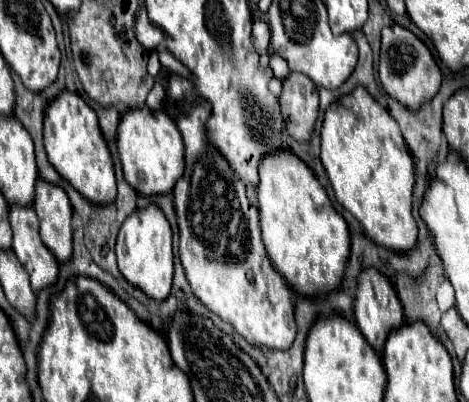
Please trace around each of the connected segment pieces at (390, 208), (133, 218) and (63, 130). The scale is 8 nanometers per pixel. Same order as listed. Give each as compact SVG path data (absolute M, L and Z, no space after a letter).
M355 87L353 93L339 97L325 111L323 127L321 127L321 161L333 185L333 191L339 203L349 209L355 219L365 229L365 235L377 245L391 251L409 251L417 243L417 225L411 215L411 189L413 189L413 161L407 143L399 131L399 125L389 115L385 107L381 107L365 87Z
M157 205L137 209L123 221L117 237L117 263L123 277L149 297L163 301L169 295L173 279L173 235L167 217Z
M71 91L59 93L45 111L45 149L49 163L89 201L109 205L115 201L115 173L107 143L101 135L95 111Z

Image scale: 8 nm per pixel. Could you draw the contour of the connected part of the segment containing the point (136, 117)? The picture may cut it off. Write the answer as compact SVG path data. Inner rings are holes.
M143 107L123 113L117 129L117 151L125 179L137 193L169 193L183 175L183 139L175 121L163 109Z

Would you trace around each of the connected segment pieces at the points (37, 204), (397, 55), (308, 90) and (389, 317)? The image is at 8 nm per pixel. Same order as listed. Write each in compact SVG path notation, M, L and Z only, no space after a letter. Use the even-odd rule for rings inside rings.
M37 179L33 209L39 217L39 235L51 253L61 261L71 257L71 203L59 185Z
M401 25L385 27L381 33L381 61L379 61L379 77L383 89L403 103L405 107L417 111L419 105L427 99L431 99L441 85L441 69L437 67L437 61L429 47L413 35L409 29Z
M289 73L289 77L283 79L279 105L289 135L297 141L309 141L319 111L319 93L309 77Z
M369 267L369 269L361 269L359 277L357 277L357 291L355 291L355 323L359 327L359 331L363 333L363 337L367 339L367 343L375 349L381 351L383 343L389 335L391 329L399 327L403 323L403 307L401 301L395 293L395 289L391 287L389 279L379 273L377 269Z

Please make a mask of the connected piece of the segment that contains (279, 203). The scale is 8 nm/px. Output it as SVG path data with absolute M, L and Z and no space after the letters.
M281 149L279 153L269 153L267 157L263 157L263 163L259 165L257 199L259 199L259 223L267 255L273 267L285 277L289 287L307 297L337 289L349 257L349 229L347 221L333 209L327 191L319 185L315 173L293 151Z

